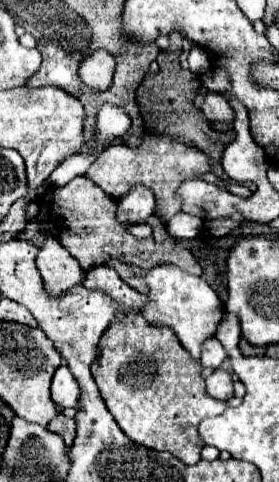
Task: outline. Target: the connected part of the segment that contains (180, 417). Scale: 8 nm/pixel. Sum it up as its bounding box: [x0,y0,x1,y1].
[83,265,227,465]

